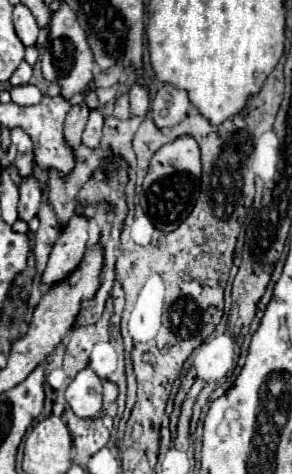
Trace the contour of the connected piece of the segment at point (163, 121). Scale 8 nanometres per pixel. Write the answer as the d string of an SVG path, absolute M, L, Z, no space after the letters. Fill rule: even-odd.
M165 84L159 88L153 104L151 104L151 118L157 128L173 128L177 126L189 110L189 98L185 90L175 90L173 86Z

